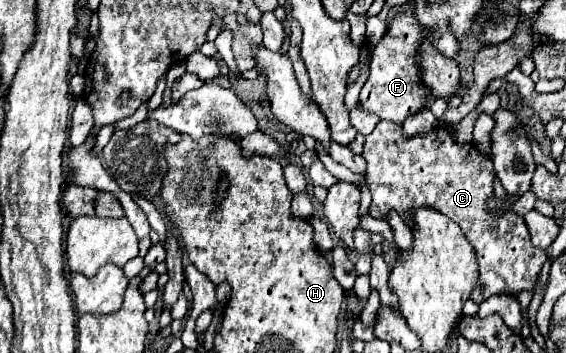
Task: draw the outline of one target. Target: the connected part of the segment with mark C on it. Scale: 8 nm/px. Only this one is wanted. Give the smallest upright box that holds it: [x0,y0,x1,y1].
[363,120,547,304]

